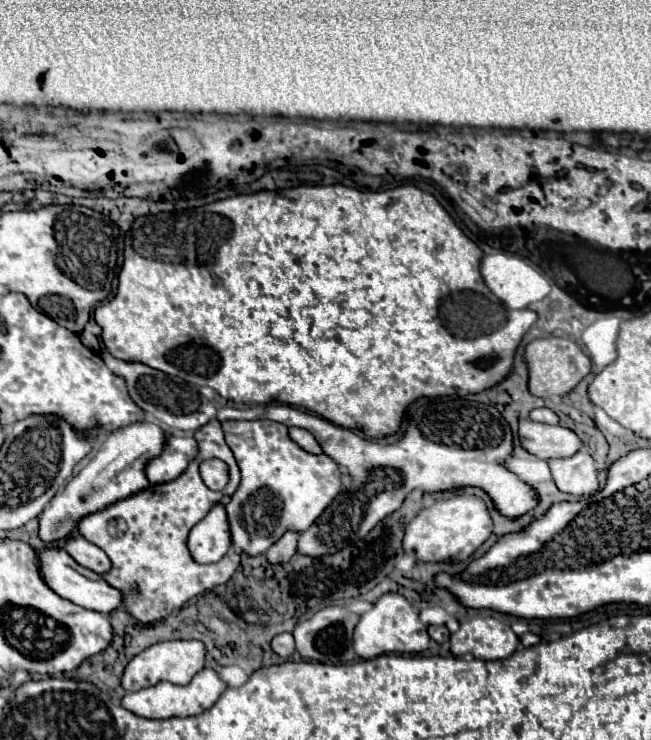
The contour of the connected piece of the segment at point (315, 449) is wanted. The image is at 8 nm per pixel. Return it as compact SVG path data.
M289 428L289 438L293 442L297 442L303 450L311 452L311 454L321 454L321 446L319 442L315 440L315 436L303 428Z

